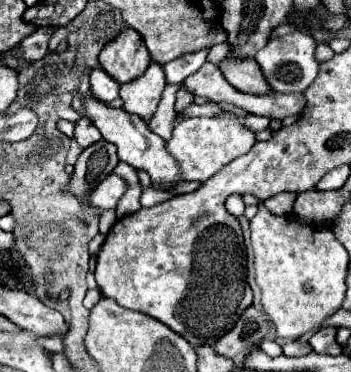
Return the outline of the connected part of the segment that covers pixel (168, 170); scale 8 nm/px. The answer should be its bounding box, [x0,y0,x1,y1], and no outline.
[76,71,182,189]

